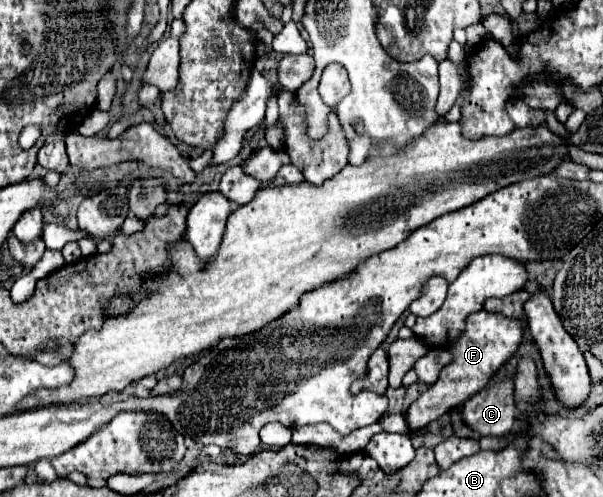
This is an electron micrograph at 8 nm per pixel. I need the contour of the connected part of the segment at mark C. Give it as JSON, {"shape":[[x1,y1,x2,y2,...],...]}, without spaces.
{"shape":[[502,382,480,390,462,406,462,420,480,436,502,436,512,430,516,418,514,384]]}

